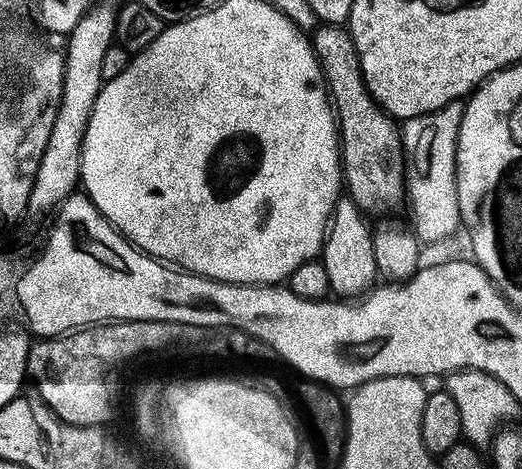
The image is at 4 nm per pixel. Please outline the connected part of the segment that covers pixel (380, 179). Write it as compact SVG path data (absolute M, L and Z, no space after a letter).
M322 23L314 35L312 31L312 46L336 116L342 177L349 198L370 217L390 215L401 207L403 210L408 199L406 146L402 143L402 133L394 116L368 93L354 38L345 26Z

